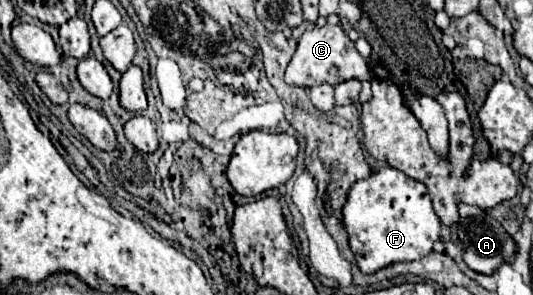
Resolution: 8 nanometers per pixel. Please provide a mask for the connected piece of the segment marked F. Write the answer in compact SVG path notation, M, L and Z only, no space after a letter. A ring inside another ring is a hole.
M390 166L374 172L368 180L354 182L342 214L350 248L364 274L372 274L394 262L424 258L440 238L442 228L426 186Z

